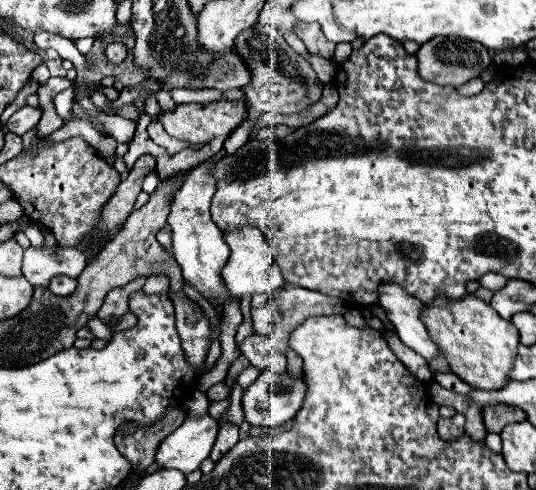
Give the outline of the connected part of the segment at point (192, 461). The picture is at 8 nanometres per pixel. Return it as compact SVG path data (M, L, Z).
M195 390L183 404L187 408L187 418L185 422L175 430L171 432L163 442L161 446L157 448L157 454L155 454L155 462L161 466L161 468L177 468L181 470L183 474L189 474L193 470L197 470L201 466L201 462L209 456L211 448L213 448L213 442L215 442L215 436L217 436L217 420L213 420L207 412L209 408L209 400L203 392Z

